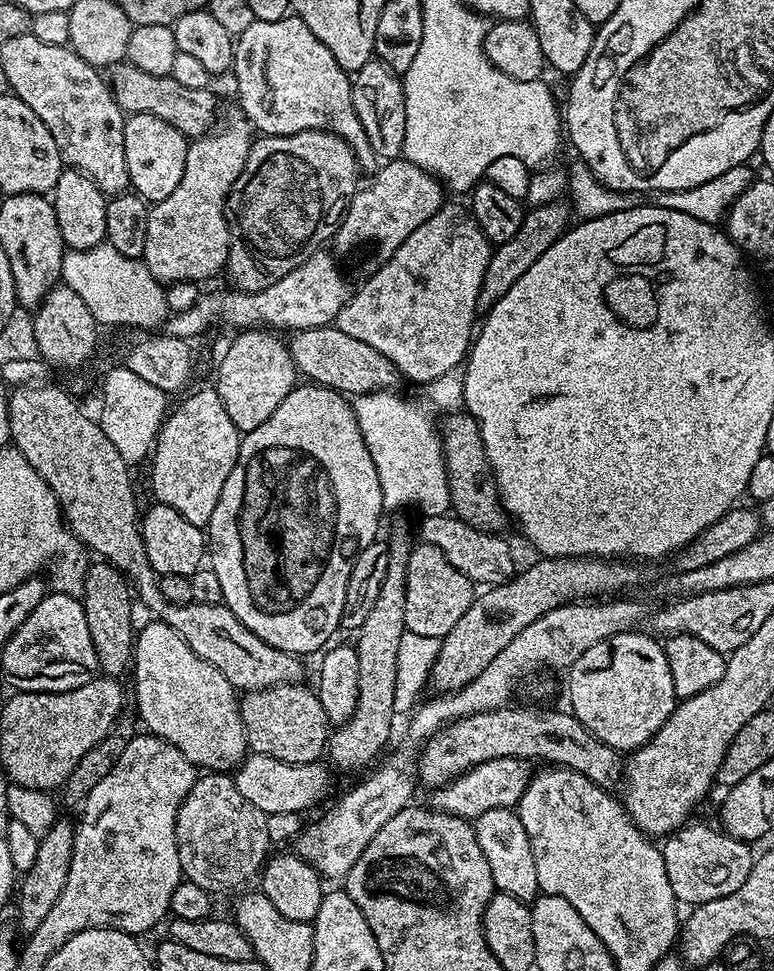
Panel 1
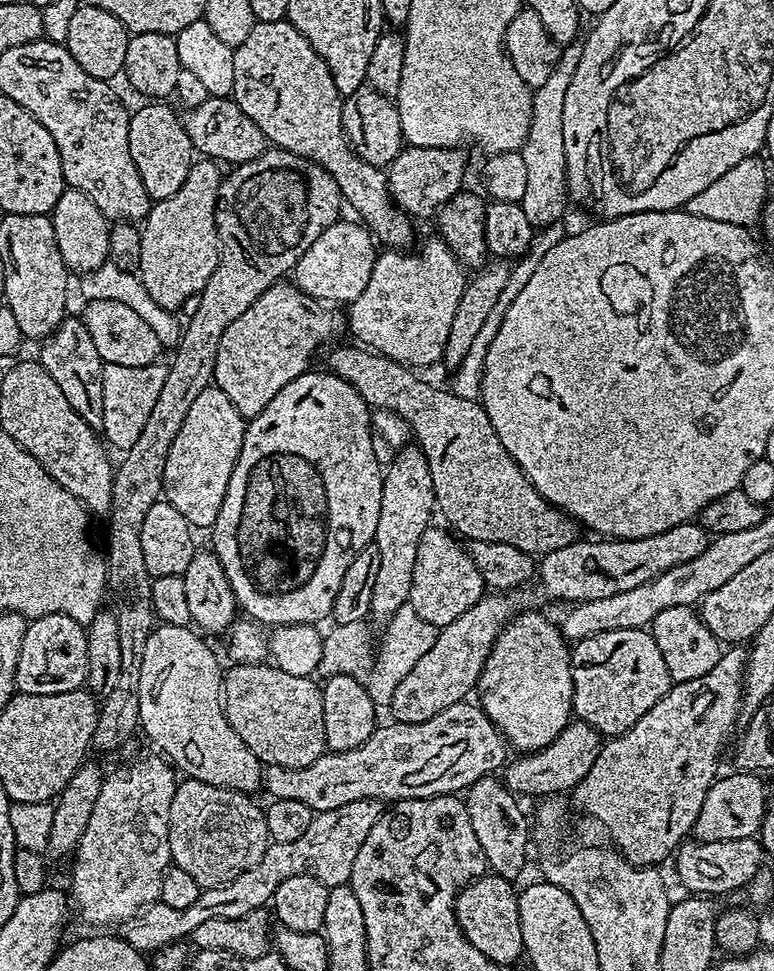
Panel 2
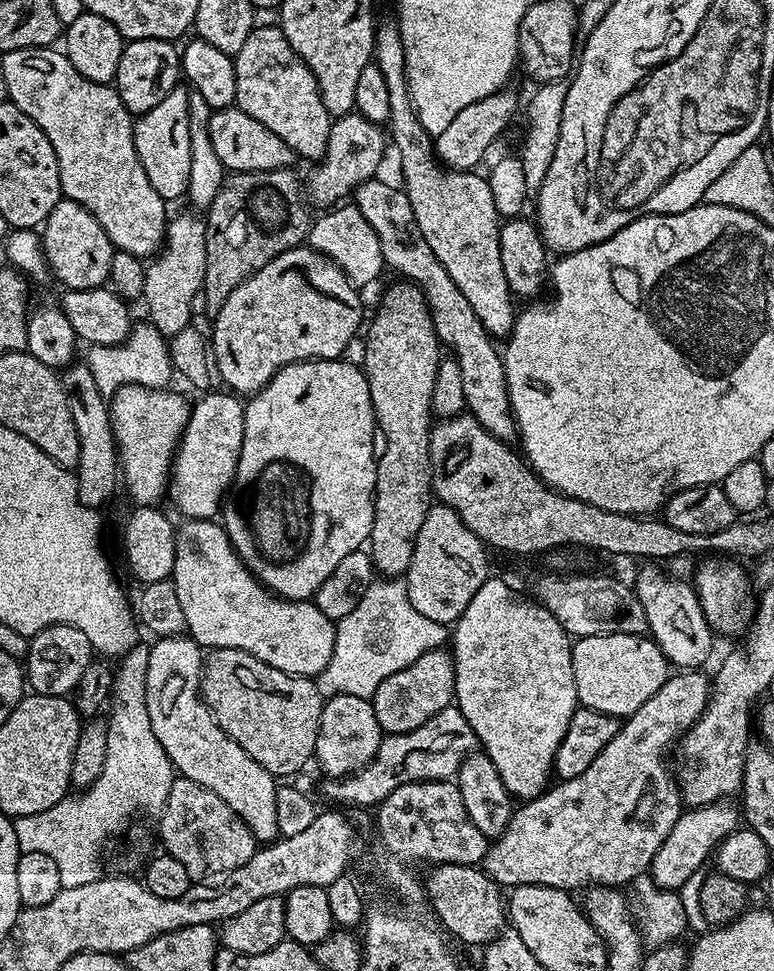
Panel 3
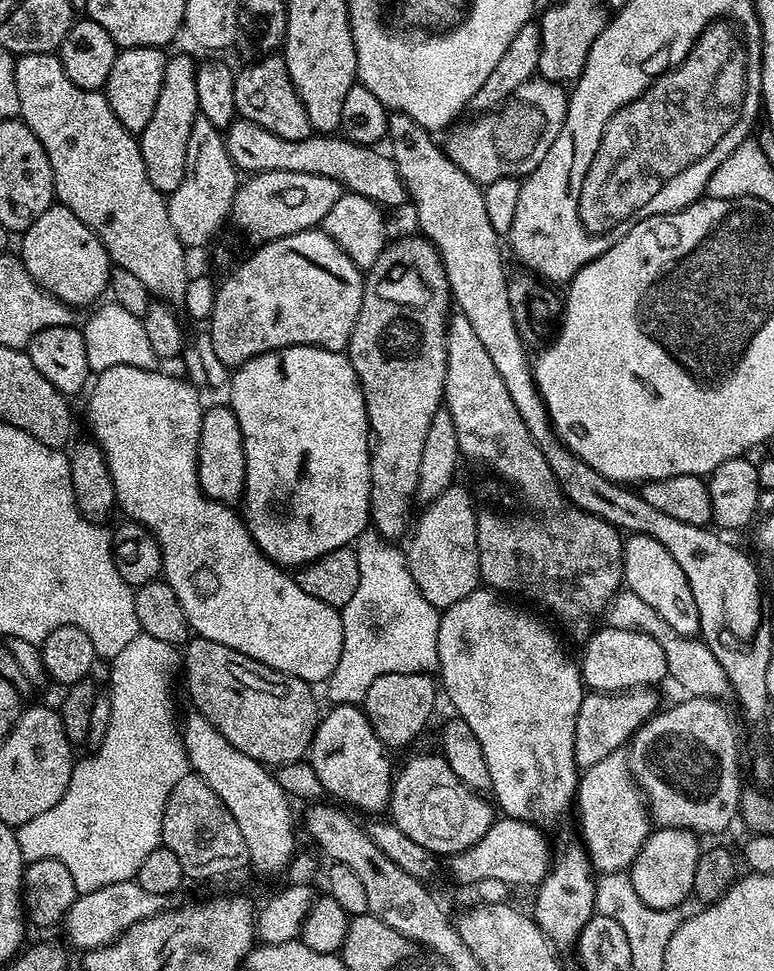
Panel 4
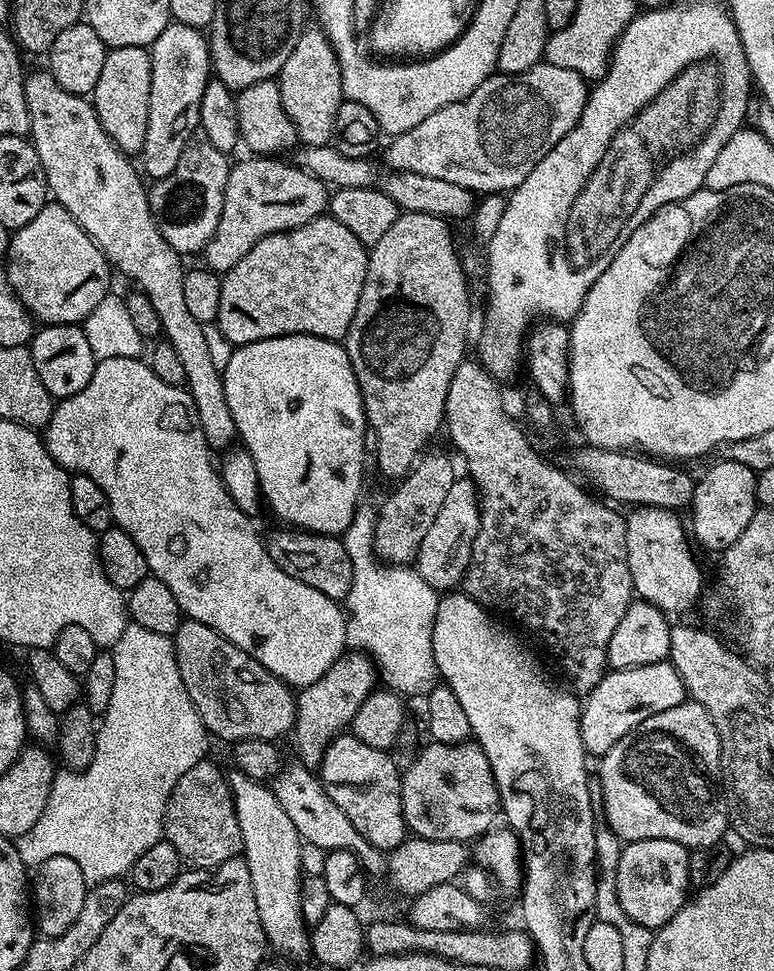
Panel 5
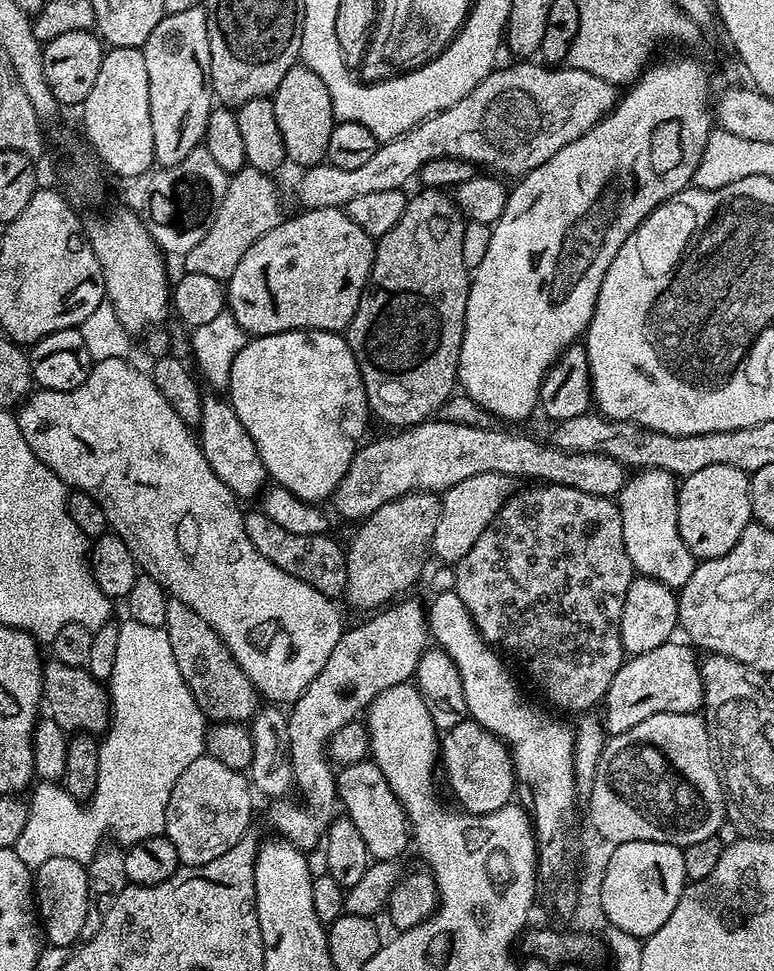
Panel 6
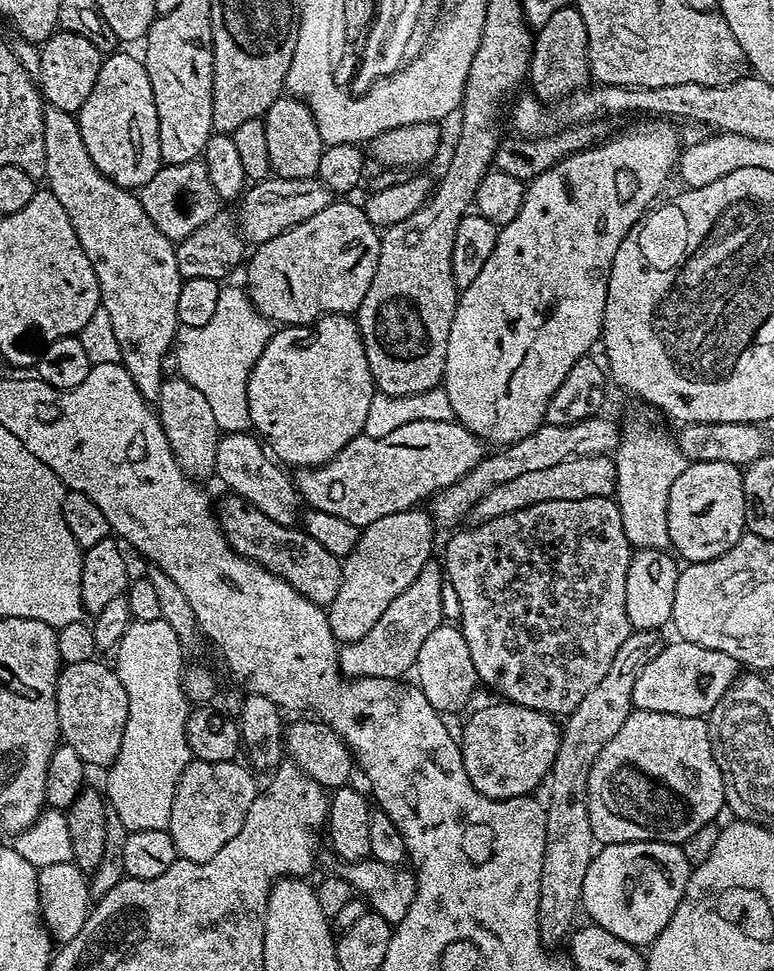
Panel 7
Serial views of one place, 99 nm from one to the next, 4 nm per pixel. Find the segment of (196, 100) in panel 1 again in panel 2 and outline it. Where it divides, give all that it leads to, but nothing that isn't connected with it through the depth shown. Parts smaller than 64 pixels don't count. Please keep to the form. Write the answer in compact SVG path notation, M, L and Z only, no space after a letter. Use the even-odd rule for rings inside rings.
M209 96L206 102L202 102L202 106L187 109L182 119L193 149L201 157L224 166L250 162L269 147L268 140L262 130L258 130L258 125L251 118L246 118L243 110L236 105L235 99L226 96Z

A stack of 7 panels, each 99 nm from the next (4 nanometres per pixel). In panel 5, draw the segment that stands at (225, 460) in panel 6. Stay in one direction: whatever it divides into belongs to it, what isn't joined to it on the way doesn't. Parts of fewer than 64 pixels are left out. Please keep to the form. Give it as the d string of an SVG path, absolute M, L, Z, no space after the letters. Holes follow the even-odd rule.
M41 70L41 72L34 73L33 76L32 73L25 75L24 93L30 114L30 139L38 150L38 158L42 162L42 170L46 174L51 199L55 203L61 204L74 218L74 222L78 222L78 226L82 226L82 230L86 230L86 234L102 250L109 265L119 275L121 272L126 279L133 280L136 283L133 285L139 291L144 292L146 298L150 298L150 303L153 304L160 319L163 339L174 346L178 358L181 359L182 368L186 373L185 385L195 400L199 424L203 426L203 434L209 449L215 451L224 447L227 449L233 443L231 440L235 439L236 423L233 420L233 415L230 414L229 404L226 402L223 373L221 369L214 366L210 355L210 346L206 346L205 325L200 324L198 318L193 318L190 315L190 309L186 307L182 291L186 264L180 261L183 260L181 253L174 251L170 242L166 242L166 238L162 238L162 234L158 230L156 220L150 210L148 188L137 165L135 163L132 165L128 161L131 160L129 153L122 152L120 147L106 134L96 109L92 107L91 99L75 96L62 90L62 86L58 86L58 82L54 82L51 72Z

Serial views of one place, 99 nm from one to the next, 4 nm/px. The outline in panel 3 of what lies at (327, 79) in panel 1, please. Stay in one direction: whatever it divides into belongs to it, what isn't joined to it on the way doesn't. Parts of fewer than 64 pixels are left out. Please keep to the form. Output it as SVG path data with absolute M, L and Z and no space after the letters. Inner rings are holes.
M279 26L253 27L234 59L235 107L262 122L262 126L268 127L273 134L278 134L278 138L282 138L282 142L286 142L301 161L319 161L328 145L334 117L328 113L326 106L322 106L322 94L310 66L306 66L290 42L286 42L284 31ZM380 178L367 180L359 184L354 193L354 206L370 222L374 234L378 234L378 242L382 245L382 258L389 269L401 272L405 281L419 288L428 304L428 313L432 315L432 329L445 349L452 348L451 355L462 372L462 387L465 390L467 411L482 427L494 434L494 438L505 442L517 439L518 429L516 417L512 415L512 407L508 401L508 387L504 373L504 358L499 347L495 348L493 337L478 322L478 314L474 314L470 302L462 295L462 290L454 286L454 278L446 274L442 262L434 258L434 250L422 238L422 230L418 230L418 218L414 218L414 206L410 206L410 198L403 187L383 184Z

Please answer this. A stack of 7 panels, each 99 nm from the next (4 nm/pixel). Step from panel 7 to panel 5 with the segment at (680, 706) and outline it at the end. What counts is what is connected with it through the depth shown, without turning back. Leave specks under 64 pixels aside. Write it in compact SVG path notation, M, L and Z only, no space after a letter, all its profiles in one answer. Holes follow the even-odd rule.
M668 660L605 672L598 686L587 693L580 710L580 729L585 753L592 758L604 757L610 746L614 746L614 742L646 722L646 718L662 714L662 710L670 710L684 703L685 699L686 689L682 678Z

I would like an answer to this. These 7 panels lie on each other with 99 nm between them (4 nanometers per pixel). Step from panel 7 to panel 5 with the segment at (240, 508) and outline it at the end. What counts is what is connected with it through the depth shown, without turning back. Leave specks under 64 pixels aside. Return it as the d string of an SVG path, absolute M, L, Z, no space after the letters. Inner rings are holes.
M284 530L267 537L268 553L270 558L286 574L298 578L298 582L306 582L306 586L314 586L318 594L326 594L326 598L337 602L347 601L350 586L354 578L352 559L346 554L343 539L334 536L320 536L317 532L303 530Z

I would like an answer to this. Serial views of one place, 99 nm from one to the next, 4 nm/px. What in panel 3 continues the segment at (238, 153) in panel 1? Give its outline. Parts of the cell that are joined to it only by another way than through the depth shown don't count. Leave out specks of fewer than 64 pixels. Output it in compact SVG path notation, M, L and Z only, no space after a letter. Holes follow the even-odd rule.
M191 211L181 216L173 215L164 230L164 242L159 252L147 261L144 273L146 286L142 297L142 305L148 311L147 323L152 324L165 338L171 338L189 331L188 324L194 320L190 310L190 302L194 294L204 287L206 274L206 230L204 220Z

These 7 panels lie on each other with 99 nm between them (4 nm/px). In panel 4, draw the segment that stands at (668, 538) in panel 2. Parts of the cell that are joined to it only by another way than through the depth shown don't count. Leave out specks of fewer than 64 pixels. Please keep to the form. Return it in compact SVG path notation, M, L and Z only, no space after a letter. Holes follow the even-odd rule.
M415 672L414 674L382 674L378 678L374 678L374 682L370 682L370 690L366 690L366 698L362 702L362 707L366 718L370 722L370 726L374 726L374 734L378 734L378 738L384 744L384 747L389 750L395 750L395 748L404 748L411 740L416 740L420 736L420 731L428 724L428 719L432 716L432 711L436 708L436 688L438 692L438 684L435 679L426 672Z

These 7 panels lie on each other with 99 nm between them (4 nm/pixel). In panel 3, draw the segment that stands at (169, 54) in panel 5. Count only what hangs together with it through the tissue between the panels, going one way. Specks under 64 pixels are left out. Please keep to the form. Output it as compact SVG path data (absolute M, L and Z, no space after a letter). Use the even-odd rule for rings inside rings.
M178 86L154 106L154 110L144 113L135 121L134 150L138 154L138 162L142 162L142 170L146 170L146 178L150 178L150 186L158 190L160 197L172 202L181 196L188 195L190 182L190 102L189 89Z

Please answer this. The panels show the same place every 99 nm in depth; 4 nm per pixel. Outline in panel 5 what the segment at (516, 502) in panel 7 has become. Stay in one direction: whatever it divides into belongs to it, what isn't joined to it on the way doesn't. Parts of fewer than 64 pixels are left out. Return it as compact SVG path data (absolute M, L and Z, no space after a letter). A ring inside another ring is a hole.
M457 478L447 491L426 538L422 539L414 561L416 571L422 578L426 578L426 582L430 582L430 586L435 588L437 593L444 594L463 585L479 525L480 498L476 494L476 485L471 479Z

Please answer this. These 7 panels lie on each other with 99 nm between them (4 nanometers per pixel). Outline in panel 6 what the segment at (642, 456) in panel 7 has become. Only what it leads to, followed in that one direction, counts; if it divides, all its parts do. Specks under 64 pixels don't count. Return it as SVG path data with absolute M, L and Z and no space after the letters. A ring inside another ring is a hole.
M646 468L629 475L618 494L620 513L622 514L622 542L626 542L626 554L630 554L633 569L639 575L649 576L662 582L673 590L679 590L690 578L697 566L697 559L692 551L682 542L678 530L678 480L666 470Z

